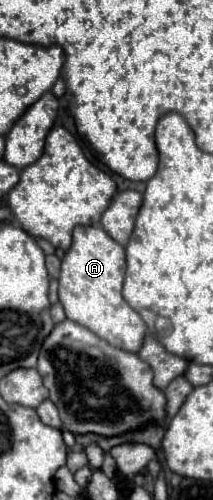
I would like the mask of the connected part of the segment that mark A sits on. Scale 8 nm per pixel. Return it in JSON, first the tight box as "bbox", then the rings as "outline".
{"bbox":[59,225,147,353],"outline":[[[83,225],[75,227],[73,245],[69,247],[69,251],[61,261],[61,275],[59,275],[59,301],[65,307],[67,319],[91,329],[95,335],[99,335],[113,347],[137,353],[143,347],[147,325],[141,319],[141,315],[125,303],[121,295],[123,277],[125,277],[125,249],[117,241],[113,241],[101,227],[83,227]]]}

